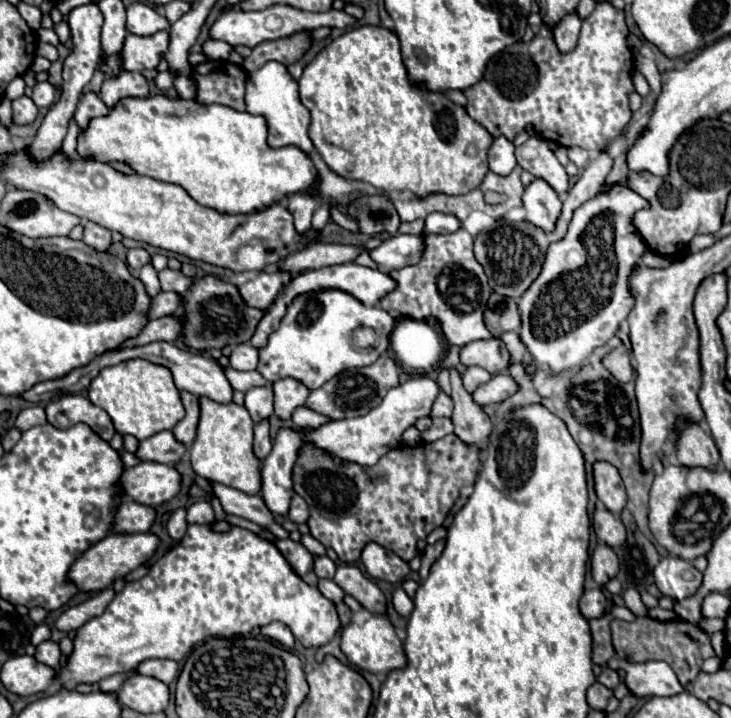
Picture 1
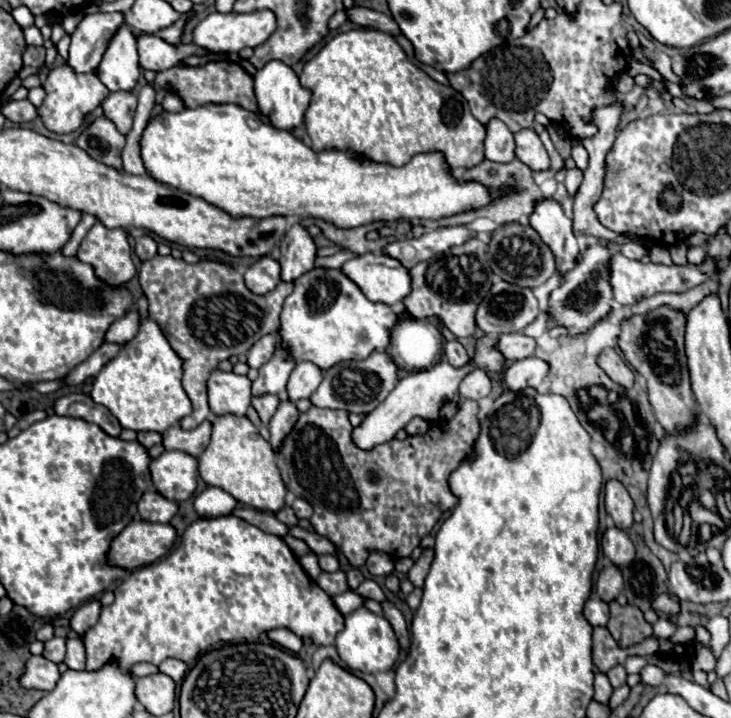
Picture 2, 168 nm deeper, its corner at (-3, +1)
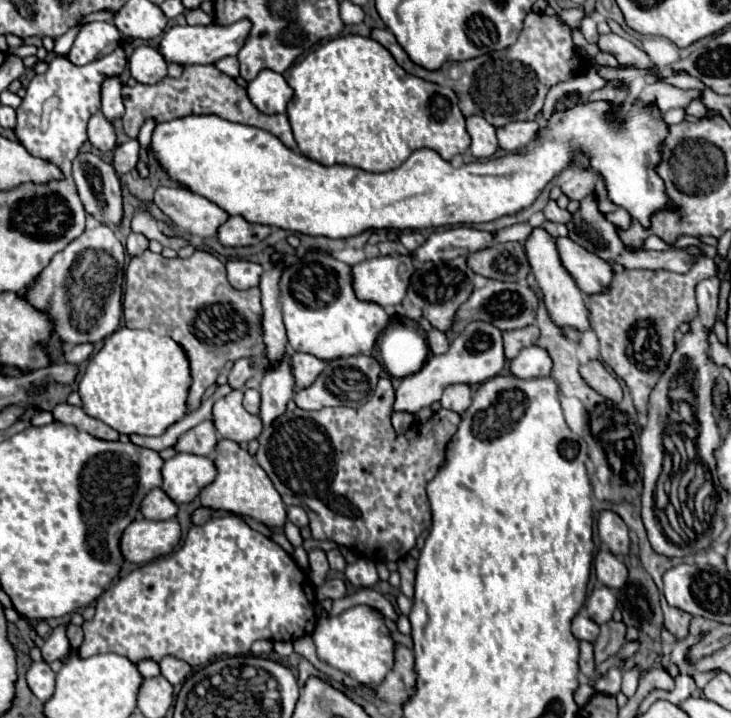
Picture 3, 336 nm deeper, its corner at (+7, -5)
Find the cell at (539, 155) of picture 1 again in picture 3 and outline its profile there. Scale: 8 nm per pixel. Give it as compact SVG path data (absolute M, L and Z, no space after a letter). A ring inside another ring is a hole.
M510 121L504 127L496 129L498 143L506 151L518 151L522 145L528 145L534 139L534 133L538 131L536 121Z

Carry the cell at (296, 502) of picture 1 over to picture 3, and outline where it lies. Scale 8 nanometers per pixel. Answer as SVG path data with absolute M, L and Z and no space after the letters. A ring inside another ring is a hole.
M288 507L288 519L298 527L308 525L308 515L306 515L306 511L302 507Z

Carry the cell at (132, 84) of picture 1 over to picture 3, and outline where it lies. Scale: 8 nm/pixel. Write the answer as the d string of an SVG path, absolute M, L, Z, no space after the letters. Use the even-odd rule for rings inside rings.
M96 113L94 117L90 117L88 121L88 141L92 145L94 151L106 155L116 147L116 133L114 133L114 125L110 125L102 113Z

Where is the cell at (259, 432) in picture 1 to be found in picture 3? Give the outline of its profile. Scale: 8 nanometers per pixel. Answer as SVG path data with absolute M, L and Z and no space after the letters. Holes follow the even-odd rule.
M246 389L244 391L244 409L248 413L254 413L254 415L260 413L260 393L258 393L258 389Z

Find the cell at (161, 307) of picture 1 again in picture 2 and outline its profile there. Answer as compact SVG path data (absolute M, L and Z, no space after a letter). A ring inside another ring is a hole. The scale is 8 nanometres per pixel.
M134 307L124 319L118 319L116 323L112 323L112 327L108 329L108 339L112 343L126 343L130 339L136 337L140 329L140 311Z

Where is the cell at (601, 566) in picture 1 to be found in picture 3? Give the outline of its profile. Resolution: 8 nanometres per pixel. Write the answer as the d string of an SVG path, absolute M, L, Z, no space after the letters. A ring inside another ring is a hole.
M606 587L594 589L586 601L586 613L598 625L610 621L614 615L614 609L616 609L616 597Z

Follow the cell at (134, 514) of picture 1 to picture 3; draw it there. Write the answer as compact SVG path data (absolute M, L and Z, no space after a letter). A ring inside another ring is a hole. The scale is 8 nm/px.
M158 487L152 489L144 501L142 501L142 515L152 521L162 521L162 519L172 519L178 513L178 505Z

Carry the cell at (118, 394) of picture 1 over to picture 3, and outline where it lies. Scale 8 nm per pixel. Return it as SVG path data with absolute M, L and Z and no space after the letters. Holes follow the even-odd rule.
M116 329L106 337L102 349L88 359L78 393L84 411L118 433L162 435L186 415L190 385L190 361L180 343L150 329Z

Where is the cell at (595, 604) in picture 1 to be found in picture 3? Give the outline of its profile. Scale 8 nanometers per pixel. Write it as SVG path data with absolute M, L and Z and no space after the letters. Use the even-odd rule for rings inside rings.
M582 611L582 613L578 613L578 615L574 617L574 621L572 621L572 633L574 633L574 637L576 637L578 641L594 643L596 637L598 637L598 633L600 633L600 629L598 629L598 625L596 625L594 621L590 621L590 617Z

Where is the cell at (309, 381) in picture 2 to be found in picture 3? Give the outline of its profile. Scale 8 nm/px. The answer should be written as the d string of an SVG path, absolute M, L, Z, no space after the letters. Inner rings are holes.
M294 353L292 355L292 367L296 377L296 389L304 389L306 385L312 385L314 379L322 373L328 361L314 357L310 353Z

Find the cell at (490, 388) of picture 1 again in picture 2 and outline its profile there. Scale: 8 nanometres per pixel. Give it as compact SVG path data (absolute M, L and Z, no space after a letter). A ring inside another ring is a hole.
M528 357L528 359L508 365L502 371L502 385L504 385L504 389L508 389L512 393L524 391L528 387L536 389L544 381L546 373L548 373L546 361L542 361L538 357Z

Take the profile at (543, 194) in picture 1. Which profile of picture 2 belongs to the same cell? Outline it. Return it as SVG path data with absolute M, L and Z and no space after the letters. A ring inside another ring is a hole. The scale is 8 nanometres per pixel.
M538 199L530 215L530 227L534 227L534 231L538 231L544 243L552 247L560 273L574 267L580 249L576 237L572 235L572 219L564 213L558 201Z

